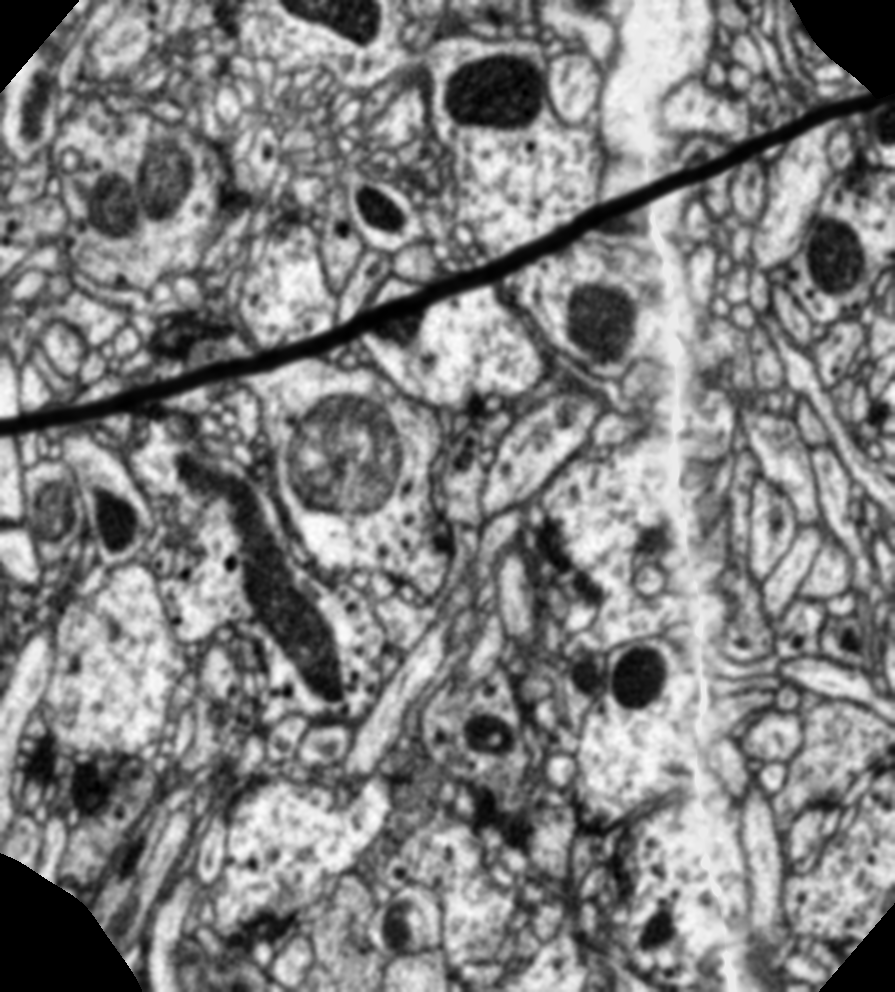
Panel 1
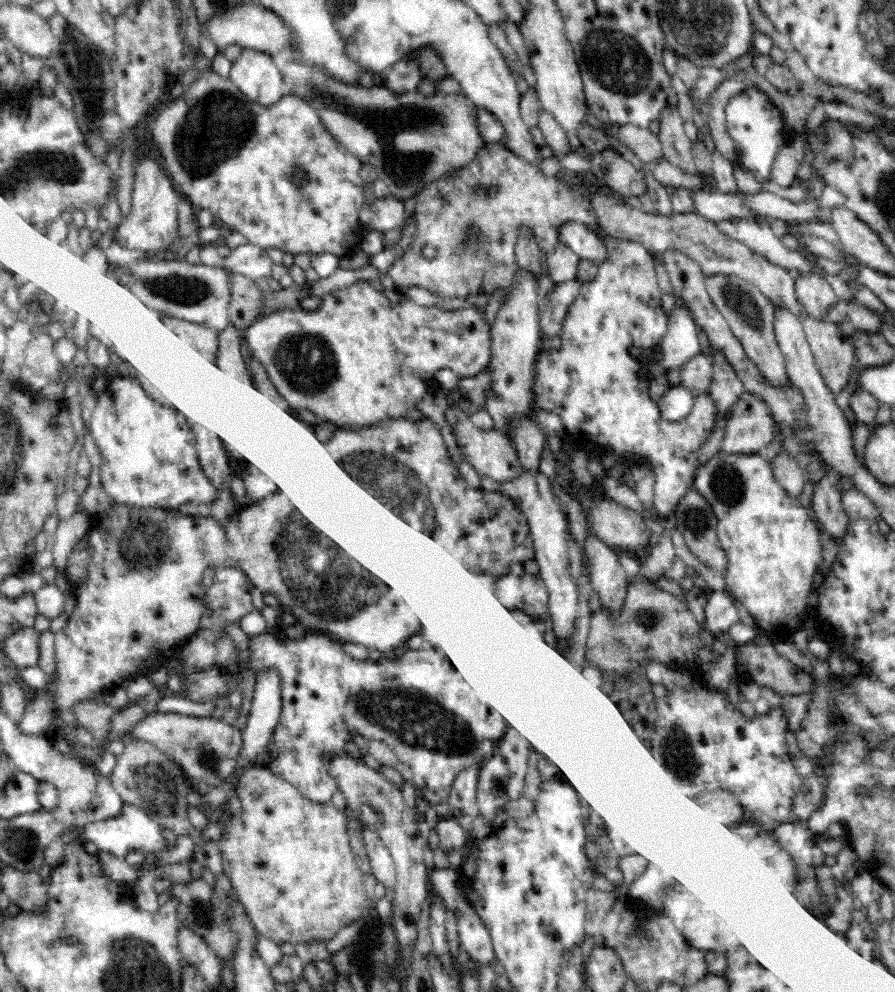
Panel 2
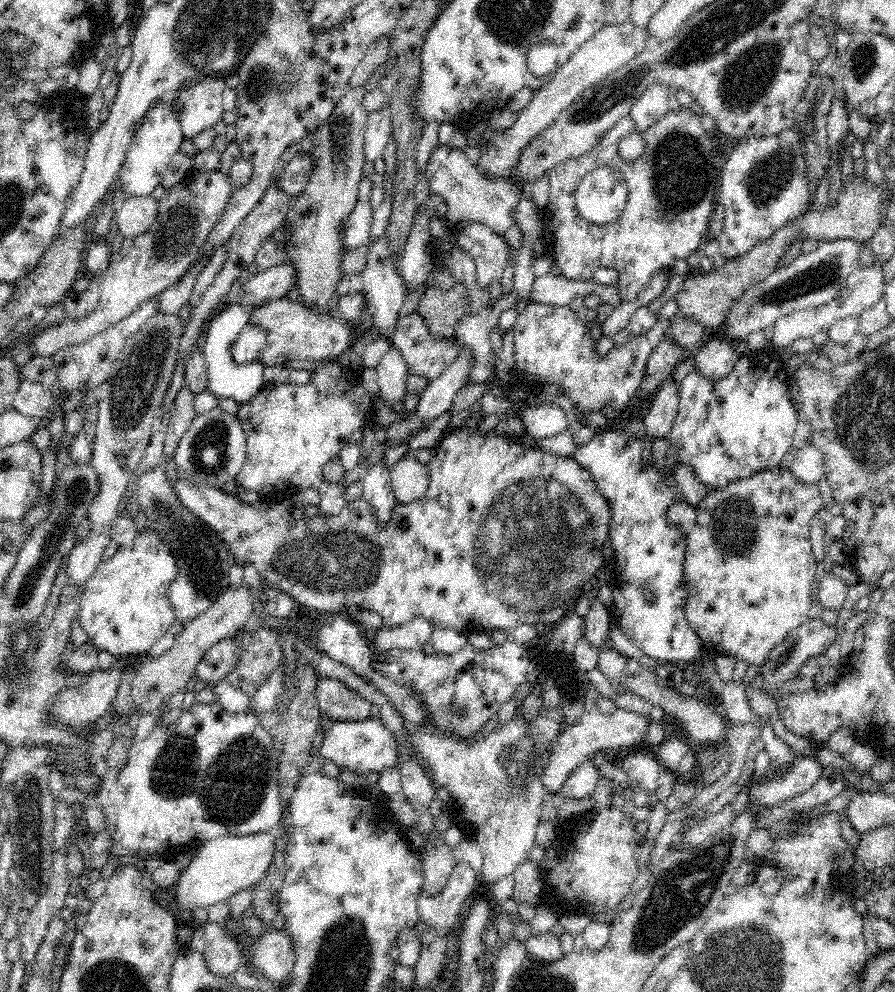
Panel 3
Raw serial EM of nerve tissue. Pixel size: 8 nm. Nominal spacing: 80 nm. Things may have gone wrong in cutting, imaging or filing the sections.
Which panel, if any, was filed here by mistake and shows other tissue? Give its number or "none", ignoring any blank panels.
none

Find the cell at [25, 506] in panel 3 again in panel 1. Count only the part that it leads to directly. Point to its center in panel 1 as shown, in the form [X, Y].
[776, 737]

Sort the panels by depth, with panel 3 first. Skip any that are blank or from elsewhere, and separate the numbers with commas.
3, 2, 1

